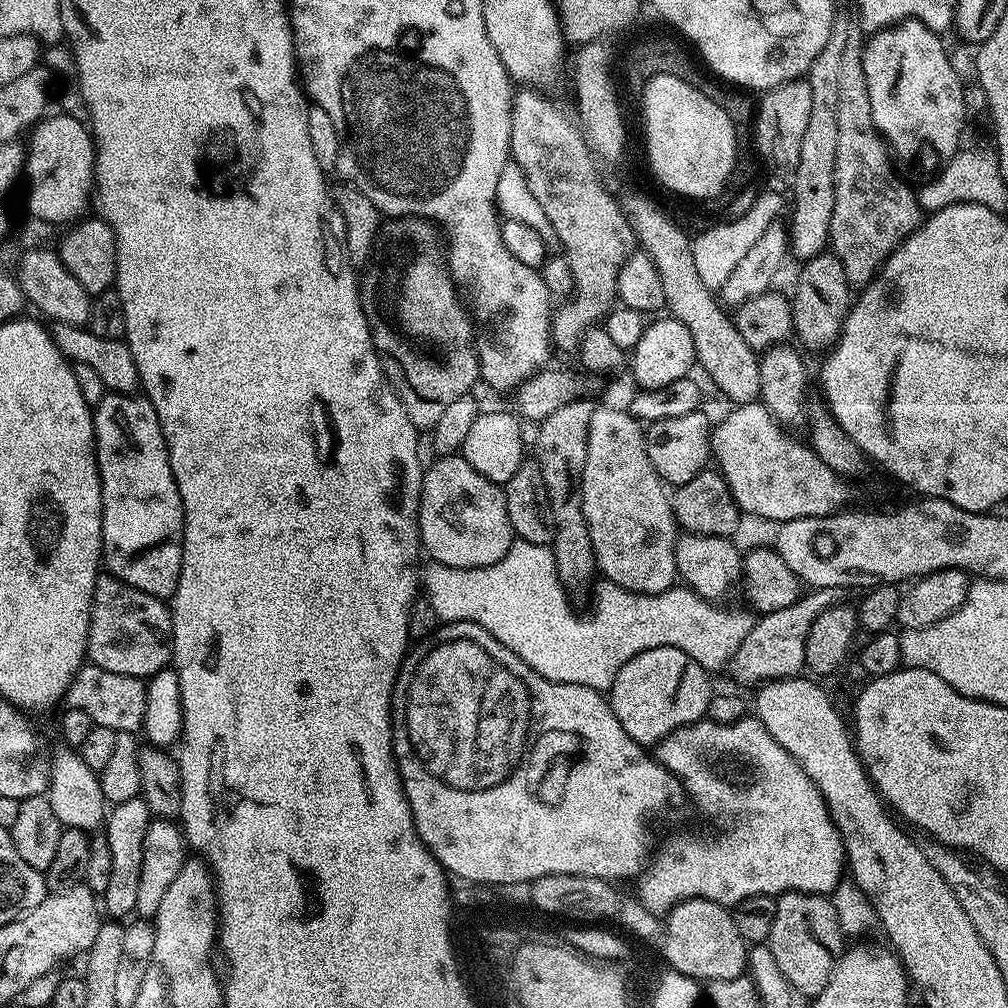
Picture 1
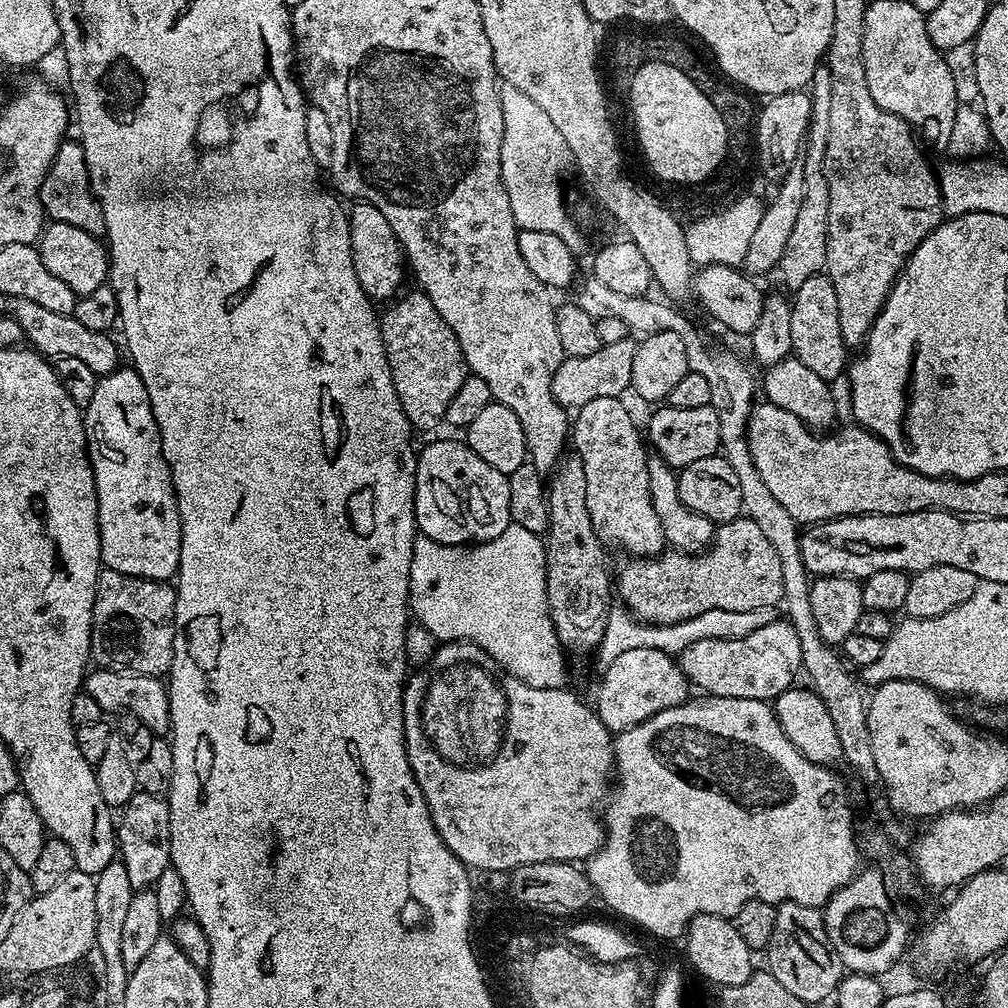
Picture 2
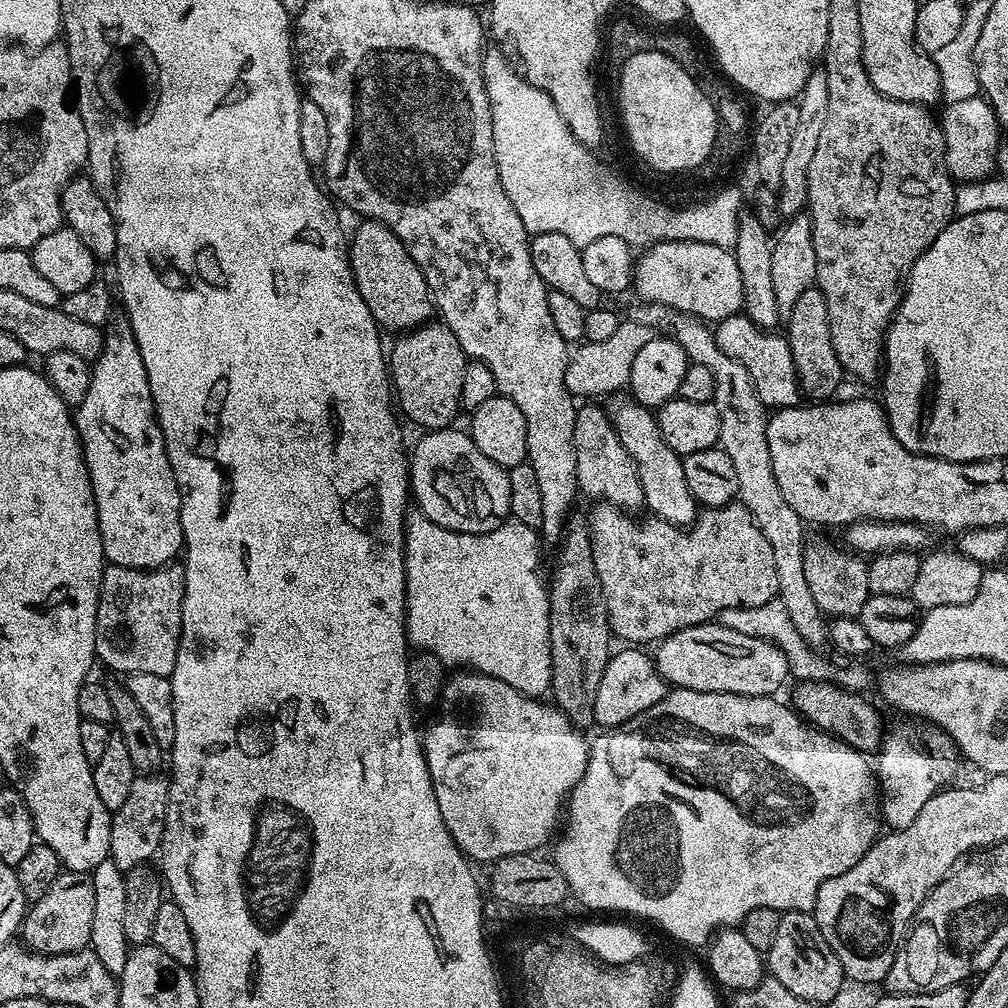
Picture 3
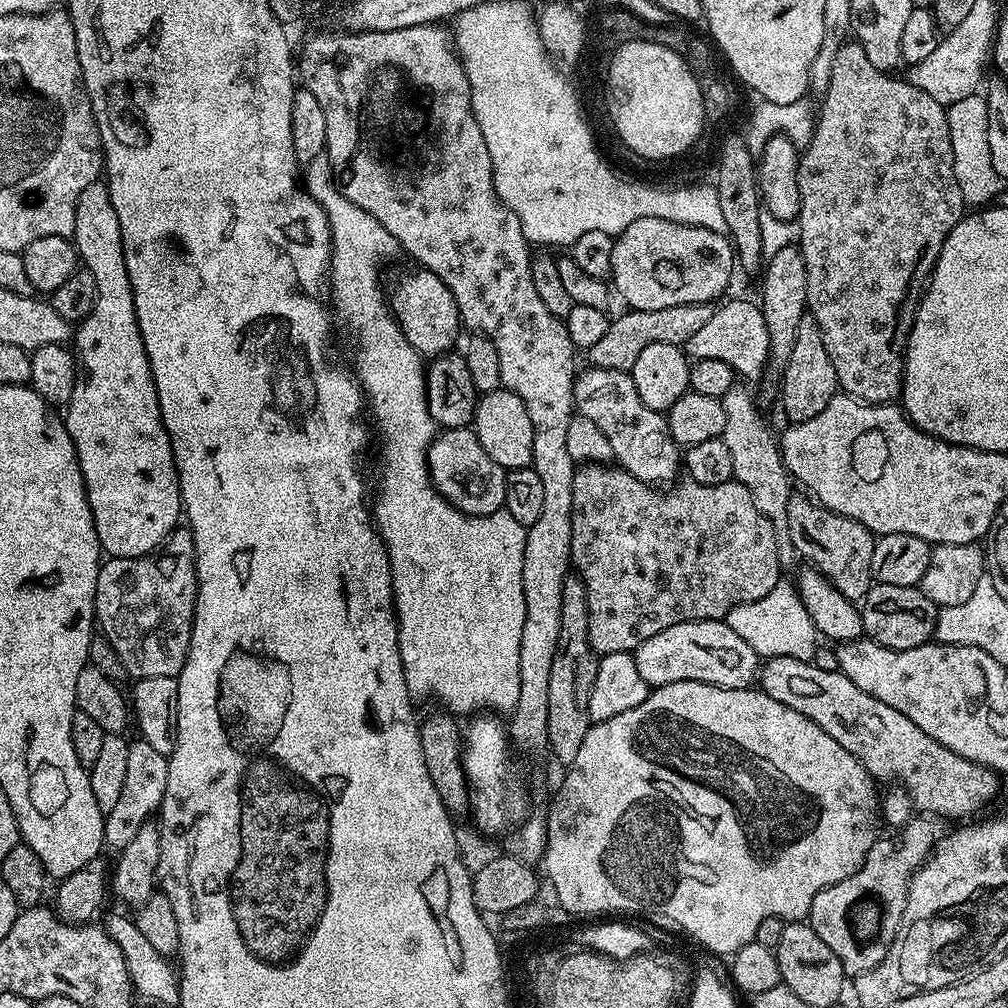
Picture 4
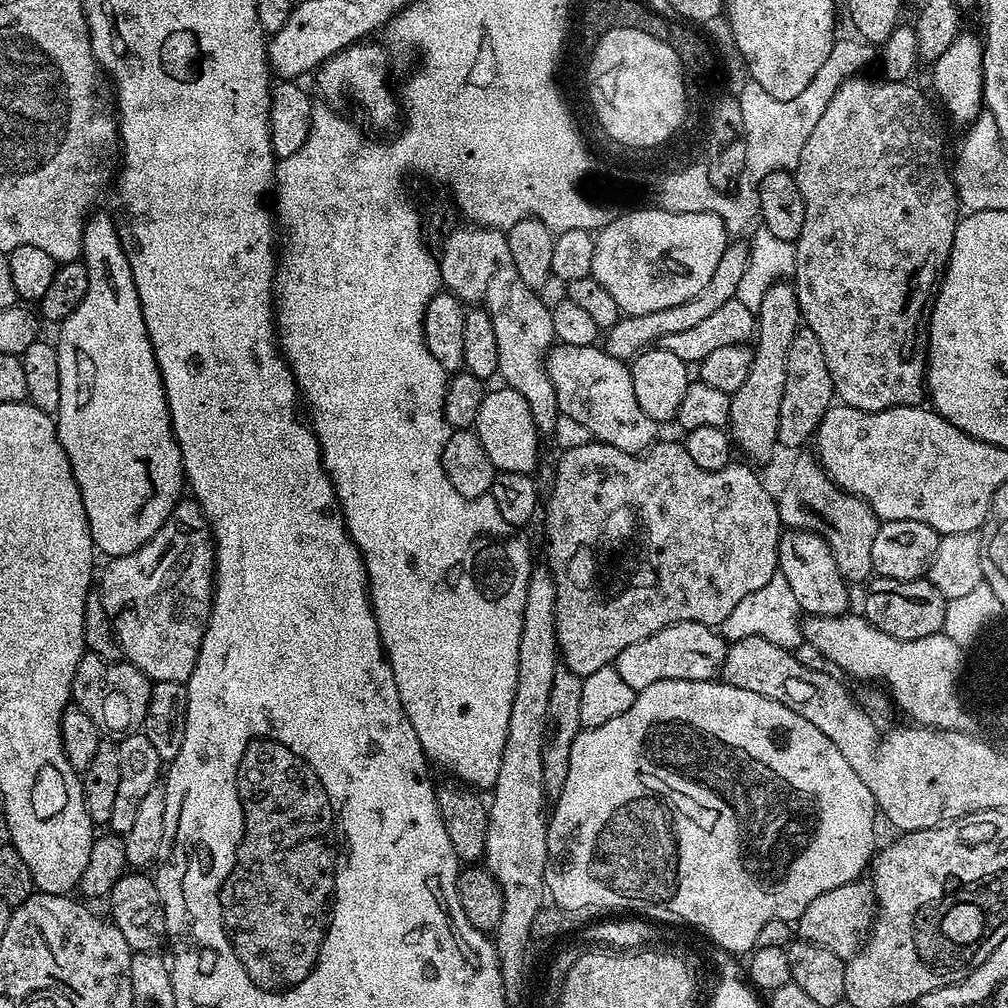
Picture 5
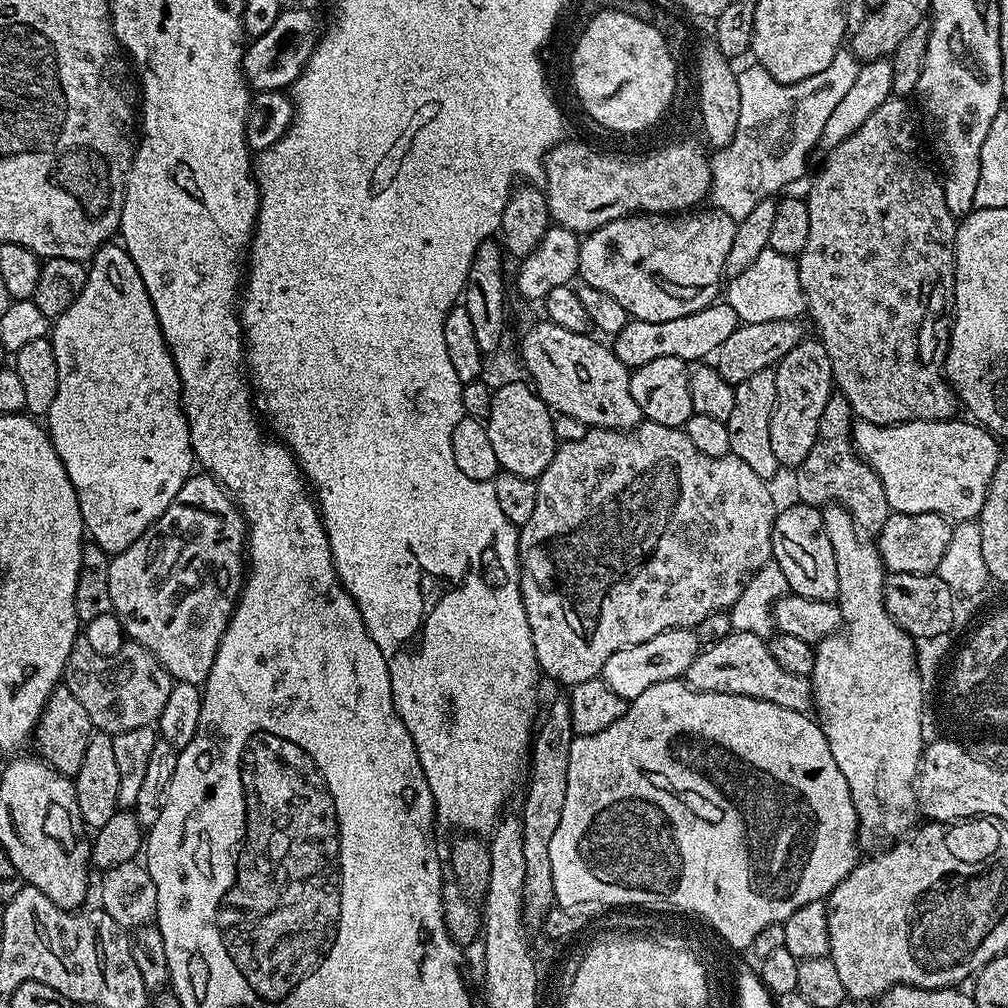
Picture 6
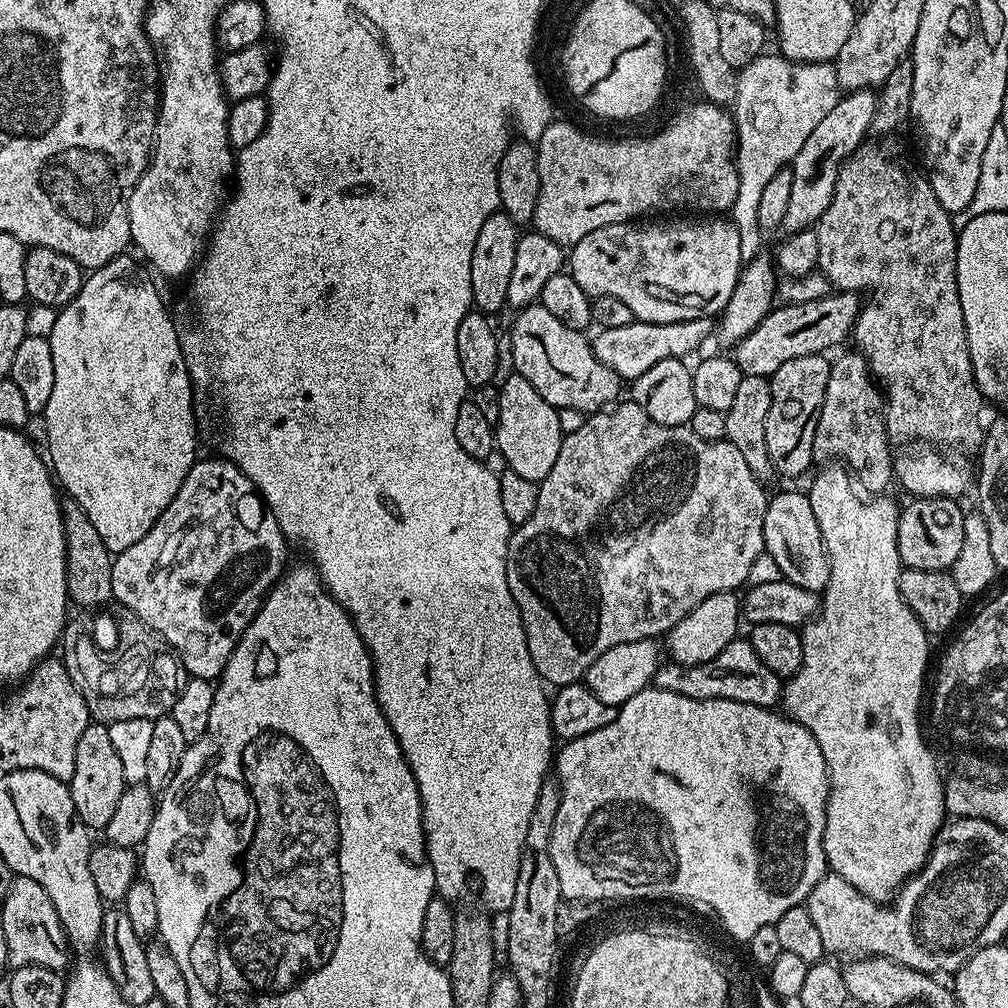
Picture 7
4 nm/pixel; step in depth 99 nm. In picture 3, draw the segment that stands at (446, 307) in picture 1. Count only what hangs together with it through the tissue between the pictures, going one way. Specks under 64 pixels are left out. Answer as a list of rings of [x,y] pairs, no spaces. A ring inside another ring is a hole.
[[[429,322],[427,324],[420,325],[418,328],[405,331],[403,334],[397,335],[395,339],[396,341],[393,342],[392,348],[390,344],[390,351],[386,356],[386,363],[390,373],[390,383],[394,389],[394,400],[398,405],[399,411],[403,413],[403,415],[405,412],[405,414],[408,415],[414,423],[421,424],[421,429],[424,430],[435,430],[438,428],[449,427],[449,425],[455,421],[452,419],[455,418],[456,412],[459,413],[461,411],[460,395],[462,394],[462,370],[464,369],[464,365],[466,363],[466,357],[464,351],[462,350],[462,346],[458,346],[458,338],[454,338],[452,331],[450,331],[450,329],[443,324],[443,322]]]

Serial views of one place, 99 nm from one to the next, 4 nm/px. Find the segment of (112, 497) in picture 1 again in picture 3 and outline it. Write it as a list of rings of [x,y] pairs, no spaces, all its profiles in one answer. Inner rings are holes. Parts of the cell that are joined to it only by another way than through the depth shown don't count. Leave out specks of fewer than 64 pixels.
[[[127,323],[120,325],[104,337],[104,348],[92,364],[90,390],[79,408],[75,409],[76,432],[84,447],[84,461],[92,483],[94,502],[98,510],[98,526],[108,564],[123,568],[163,568],[181,555],[184,546],[180,521],[180,487],[176,484],[170,458],[164,449],[164,435],[156,422],[156,407],[150,394],[150,382],[146,378],[146,366],[142,366],[142,354],[138,342]]]

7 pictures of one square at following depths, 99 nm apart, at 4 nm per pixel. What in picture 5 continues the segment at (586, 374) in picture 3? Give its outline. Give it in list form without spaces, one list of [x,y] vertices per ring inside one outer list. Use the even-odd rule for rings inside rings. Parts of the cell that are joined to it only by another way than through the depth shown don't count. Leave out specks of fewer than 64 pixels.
[[[729,243],[727,250],[718,261],[718,270],[714,270],[714,278],[710,278],[710,286],[706,286],[690,298],[690,302],[682,302],[682,306],[670,306],[666,310],[654,310],[654,314],[638,314],[637,316],[625,315],[618,323],[607,329],[606,351],[614,358],[631,362],[640,355],[644,349],[655,345],[664,336],[678,334],[681,330],[690,330],[698,326],[705,318],[710,318],[720,307],[731,300],[736,299],[738,282],[745,273],[747,264],[750,262],[749,245],[747,243]]]

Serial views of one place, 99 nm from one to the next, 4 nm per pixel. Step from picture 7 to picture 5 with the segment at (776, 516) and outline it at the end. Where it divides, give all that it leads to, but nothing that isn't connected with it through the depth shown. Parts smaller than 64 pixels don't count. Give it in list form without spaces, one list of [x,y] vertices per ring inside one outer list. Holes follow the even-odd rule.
[[[801,528],[785,531],[780,538],[778,558],[779,575],[790,582],[790,590],[794,590],[794,598],[798,598],[801,613],[809,616],[842,616],[849,611],[849,585],[834,562],[830,546],[818,534],[803,532]]]

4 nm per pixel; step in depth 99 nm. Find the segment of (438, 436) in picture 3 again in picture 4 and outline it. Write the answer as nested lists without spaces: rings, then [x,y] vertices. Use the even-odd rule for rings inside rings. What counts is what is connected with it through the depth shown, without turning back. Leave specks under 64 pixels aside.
[[[471,427],[446,428],[437,435],[428,448],[428,474],[437,492],[468,516],[489,516],[503,509],[506,470],[482,450]]]

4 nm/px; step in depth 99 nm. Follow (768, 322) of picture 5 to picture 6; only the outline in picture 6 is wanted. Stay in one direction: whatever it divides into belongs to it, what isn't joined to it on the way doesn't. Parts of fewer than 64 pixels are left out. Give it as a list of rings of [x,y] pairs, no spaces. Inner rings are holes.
[[[772,368],[762,370],[746,378],[746,382],[735,385],[734,410],[726,421],[730,430],[730,453],[742,458],[758,478],[769,482],[775,481],[776,471],[781,471],[782,466],[778,458],[774,458],[774,449],[770,447],[770,418],[774,414],[778,386],[776,374]]]

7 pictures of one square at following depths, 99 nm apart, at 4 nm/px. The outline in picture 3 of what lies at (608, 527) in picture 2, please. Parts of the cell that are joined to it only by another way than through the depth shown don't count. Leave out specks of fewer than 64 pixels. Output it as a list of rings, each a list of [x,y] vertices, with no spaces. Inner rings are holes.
[[[588,402],[583,406],[577,407],[576,417],[574,418],[574,458],[576,459],[576,487],[581,493],[584,492],[596,502],[613,504],[621,510],[633,510],[632,508],[641,507],[644,504],[644,495],[640,479],[636,473],[636,463],[626,454],[614,426],[610,422],[607,411],[603,407],[595,408],[595,403]]]

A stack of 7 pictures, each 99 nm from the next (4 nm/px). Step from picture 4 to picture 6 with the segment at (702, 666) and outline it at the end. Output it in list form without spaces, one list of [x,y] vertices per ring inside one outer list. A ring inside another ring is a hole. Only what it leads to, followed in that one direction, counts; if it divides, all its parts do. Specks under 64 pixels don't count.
[[[675,628],[674,630],[666,630],[662,634],[654,634],[654,638],[650,638],[646,642],[638,642],[634,646],[614,650],[614,654],[610,654],[610,658],[606,658],[606,666],[602,666],[599,679],[604,680],[606,686],[610,686],[610,690],[614,690],[614,694],[618,694],[618,698],[630,702],[634,698],[638,698],[638,694],[644,693],[645,690],[650,690],[650,686],[658,686],[658,682],[681,679],[684,671],[690,666],[690,662],[694,662],[694,658],[701,651],[701,641],[693,629]]]

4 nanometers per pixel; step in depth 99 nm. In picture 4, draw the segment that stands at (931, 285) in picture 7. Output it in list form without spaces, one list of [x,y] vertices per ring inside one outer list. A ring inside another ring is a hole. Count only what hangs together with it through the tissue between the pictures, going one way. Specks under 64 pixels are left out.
[[[849,42],[840,47],[838,54],[834,54],[829,88],[822,95],[824,102],[820,108],[818,106],[812,138],[803,149],[796,171],[800,191],[798,247],[806,262],[806,308],[814,322],[818,322],[818,330],[822,330],[822,343],[826,346],[826,354],[830,354],[830,362],[834,362],[837,385],[847,395],[853,396],[855,400],[862,400],[865,404],[886,404],[899,397],[900,388],[904,384],[904,358],[912,319],[916,316],[916,305],[924,295],[932,270],[936,267],[936,259],[942,250],[944,239],[966,215],[962,190],[958,190],[958,178],[954,178],[954,150],[950,146],[948,109],[930,98],[924,90],[912,86],[907,78],[900,77],[899,80],[898,77],[896,74],[878,71],[870,58],[866,58],[866,50],[862,50],[860,44]]]

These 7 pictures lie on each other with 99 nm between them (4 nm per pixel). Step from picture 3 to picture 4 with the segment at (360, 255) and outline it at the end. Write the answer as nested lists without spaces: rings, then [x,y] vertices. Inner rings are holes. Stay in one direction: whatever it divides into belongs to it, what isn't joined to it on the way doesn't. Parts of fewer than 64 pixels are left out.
[[[416,270],[413,276],[404,276],[396,293],[390,296],[390,311],[400,324],[402,334],[410,346],[424,358],[435,358],[453,351],[456,339],[462,333],[458,302],[450,294],[450,286],[427,270]]]

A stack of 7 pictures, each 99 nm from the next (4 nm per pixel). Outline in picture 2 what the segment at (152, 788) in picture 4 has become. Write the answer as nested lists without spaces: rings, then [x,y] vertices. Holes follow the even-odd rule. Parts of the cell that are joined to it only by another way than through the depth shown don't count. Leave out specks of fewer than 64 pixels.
[[[137,790],[130,798],[130,802],[124,805],[119,813],[116,824],[116,843],[119,863],[126,870],[126,874],[130,874],[130,886],[133,890],[148,890],[155,886],[172,863],[170,858],[170,806],[167,799],[163,795],[155,796],[149,792]]]

